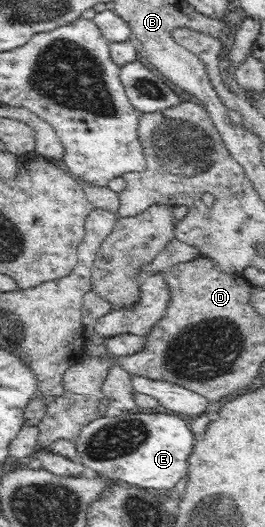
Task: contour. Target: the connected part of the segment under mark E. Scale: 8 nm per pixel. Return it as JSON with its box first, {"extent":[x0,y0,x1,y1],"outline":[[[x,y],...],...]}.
{"extent":[74,411,198,493],"outline":[[[123,411],[120,416],[95,418],[87,426],[83,426],[79,438],[74,440],[77,451],[79,451],[78,460],[81,464],[92,468],[106,479],[135,485],[143,489],[154,491],[155,493],[166,492],[177,486],[179,480],[187,478],[189,456],[191,450],[196,446],[198,438],[189,422],[181,419],[176,413],[157,413],[155,411],[140,411],[130,414]]]}

